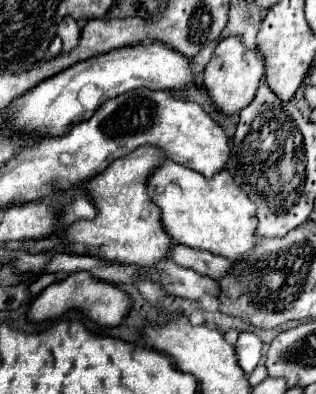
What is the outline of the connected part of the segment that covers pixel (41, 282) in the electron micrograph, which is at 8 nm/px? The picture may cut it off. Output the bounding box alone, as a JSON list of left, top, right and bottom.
[30,274,58,296]

